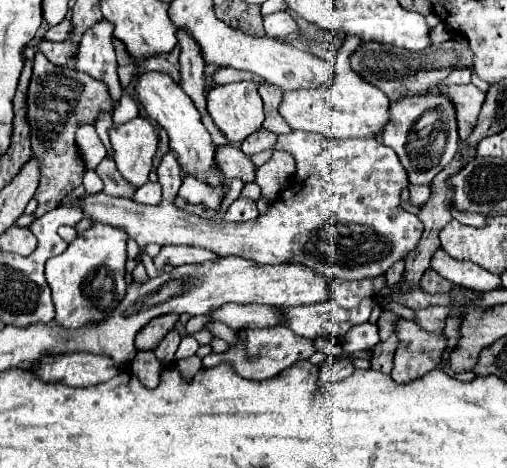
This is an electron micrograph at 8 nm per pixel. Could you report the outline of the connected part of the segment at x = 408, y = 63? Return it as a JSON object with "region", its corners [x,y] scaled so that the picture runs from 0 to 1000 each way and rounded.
{"region":[[[892,81],[864,98],[844,98],[836,107],[813,111],[801,103],[781,103],[765,94],[710,94],[702,111],[690,120],[690,141],[698,154],[718,162],[730,179],[750,188],[769,214],[785,214],[793,201],[817,201],[832,197],[848,184],[860,184],[868,171],[876,171],[892,150],[919,145],[927,137],[927,98],[911,90],[907,81]]]}

